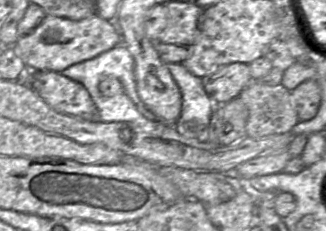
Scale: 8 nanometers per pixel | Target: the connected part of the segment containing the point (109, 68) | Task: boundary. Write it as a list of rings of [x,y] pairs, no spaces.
[[[123,43],[92,59],[74,64],[61,72],[67,78],[81,83],[85,88],[90,85],[93,101],[99,91],[99,83],[107,78],[117,78],[123,85],[137,110],[148,120],[160,121],[141,101],[135,80],[134,58]]]

